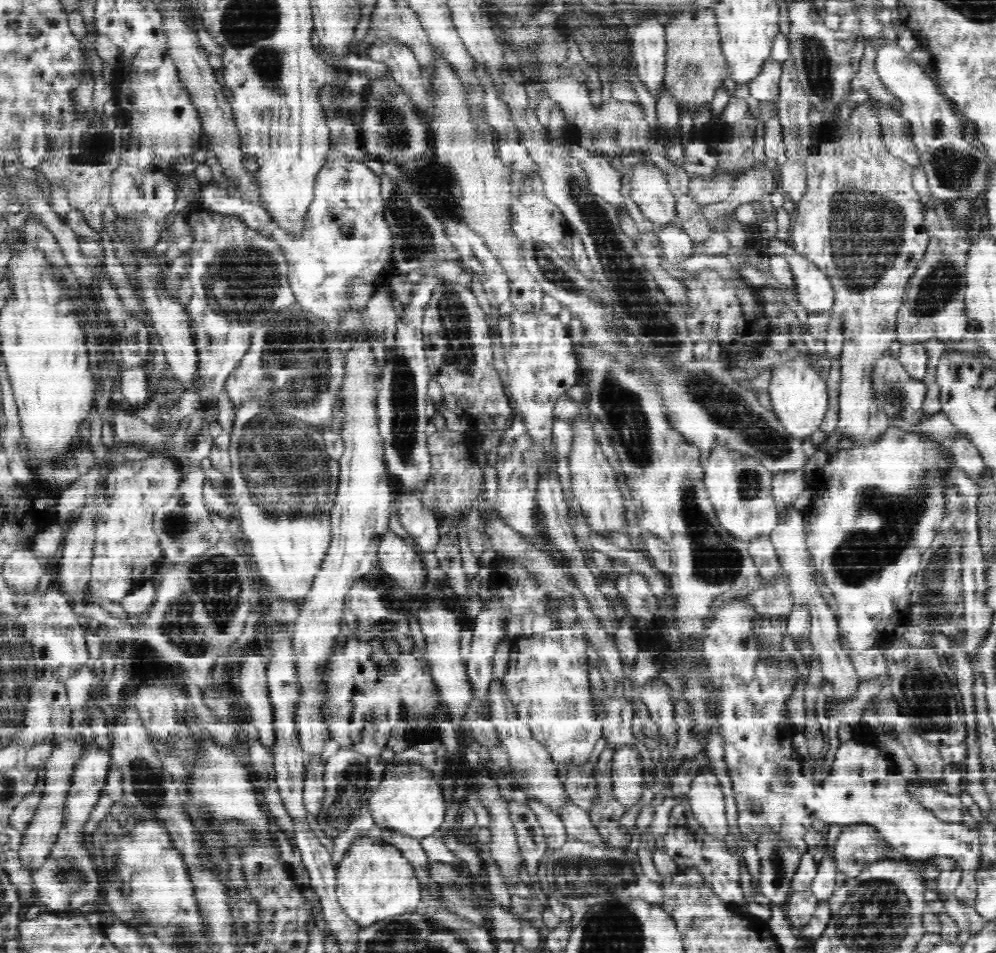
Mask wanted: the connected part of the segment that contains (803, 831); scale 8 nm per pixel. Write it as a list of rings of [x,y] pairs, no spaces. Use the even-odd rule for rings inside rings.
[[[728,598],[728,600],[722,600],[722,602],[714,608],[714,612],[712,612],[712,616],[710,616],[710,622],[708,622],[706,640],[704,640],[704,654],[706,654],[706,660],[708,660],[710,680],[712,680],[712,682],[710,682],[710,684],[712,684],[711,698],[716,706],[715,720],[717,721],[717,733],[721,740],[723,740],[723,759],[726,763],[728,777],[729,780],[732,781],[732,787],[735,793],[738,808],[736,822],[738,823],[738,828],[740,829],[743,840],[756,848],[765,838],[770,838],[771,836],[771,838],[776,838],[776,841],[788,845],[790,851],[796,851],[800,853],[800,855],[804,855],[810,851],[810,847],[804,836],[807,834],[807,830],[810,830],[812,824],[814,824],[814,820],[822,820],[829,826],[834,824],[839,826],[858,825],[858,822],[862,822],[864,825],[875,827],[895,850],[898,850],[908,858],[926,861],[932,858],[932,856],[950,856],[956,863],[962,865],[962,869],[975,870],[978,862],[980,862],[979,829],[967,827],[961,822],[939,820],[930,810],[927,810],[924,806],[910,799],[908,793],[906,793],[904,780],[902,780],[900,776],[896,776],[896,774],[890,772],[892,768],[890,768],[890,764],[888,764],[888,760],[886,760],[886,758],[888,758],[887,752],[877,744],[862,742],[853,736],[848,741],[840,744],[837,748],[830,773],[828,775],[821,775],[824,776],[823,782],[815,784],[812,778],[808,778],[808,776],[804,774],[804,770],[802,770],[802,755],[798,754],[796,744],[794,744],[794,736],[798,734],[798,728],[792,724],[792,720],[790,720],[790,708],[788,708],[788,700],[794,698],[792,692],[794,692],[794,688],[798,686],[802,674],[800,674],[798,664],[794,662],[794,658],[784,650],[784,646],[782,646],[782,644],[780,644],[780,646],[774,646],[774,642],[768,640],[768,636],[764,634],[764,622],[766,622],[766,616],[760,614],[752,604],[746,604],[746,600],[740,600],[740,598]],[[772,682],[776,682],[778,688],[780,688],[780,690],[786,690],[786,692],[776,692],[776,690],[772,690],[772,686],[770,686]],[[820,784],[842,784],[842,792],[822,792],[822,786],[820,786]],[[749,800],[757,801],[760,804],[760,810],[749,810],[749,808],[747,808]]]

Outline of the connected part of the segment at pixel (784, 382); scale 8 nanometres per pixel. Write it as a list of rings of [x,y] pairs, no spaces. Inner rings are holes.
[[[797,358],[776,366],[770,374],[770,385],[766,390],[770,406],[781,425],[797,440],[813,438],[820,429],[828,410],[829,394],[826,382],[806,362]]]

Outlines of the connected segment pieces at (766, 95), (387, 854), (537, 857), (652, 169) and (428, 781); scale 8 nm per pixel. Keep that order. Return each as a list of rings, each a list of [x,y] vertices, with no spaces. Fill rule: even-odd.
[[[771,58],[764,66],[764,70],[760,72],[760,76],[756,76],[756,80],[749,84],[751,96],[759,100],[761,105],[772,104],[774,106],[772,119],[776,120],[779,120],[778,98],[780,98],[781,70],[780,64]]]
[[[373,833],[359,837],[352,844],[337,866],[336,880],[335,891],[340,905],[361,928],[372,927],[405,913],[421,911],[424,896],[414,866],[396,847],[375,840]]]
[[[510,801],[510,812],[518,832],[518,844],[525,857],[526,866],[530,870],[535,870],[548,850],[544,831],[534,811],[528,805]]]
[[[644,155],[632,168],[630,185],[632,199],[657,230],[674,224],[678,198],[668,188],[666,175],[654,163],[646,163]]]
[[[417,763],[398,764],[393,768],[383,777],[383,782],[386,782],[386,778],[390,780],[390,786],[382,784],[367,798],[366,808],[374,819],[375,827],[416,839],[424,839],[434,830],[440,830],[447,814],[440,782],[430,778],[431,771]]]

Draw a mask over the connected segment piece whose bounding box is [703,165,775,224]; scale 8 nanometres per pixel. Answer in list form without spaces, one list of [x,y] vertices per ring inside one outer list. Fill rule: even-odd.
[[[755,165],[754,169],[738,175],[726,199],[710,206],[703,206],[703,212],[711,224],[711,220],[718,213],[734,211],[738,206],[752,202],[752,200],[760,202],[762,194],[774,192],[774,187],[770,171],[766,167],[759,168]]]

